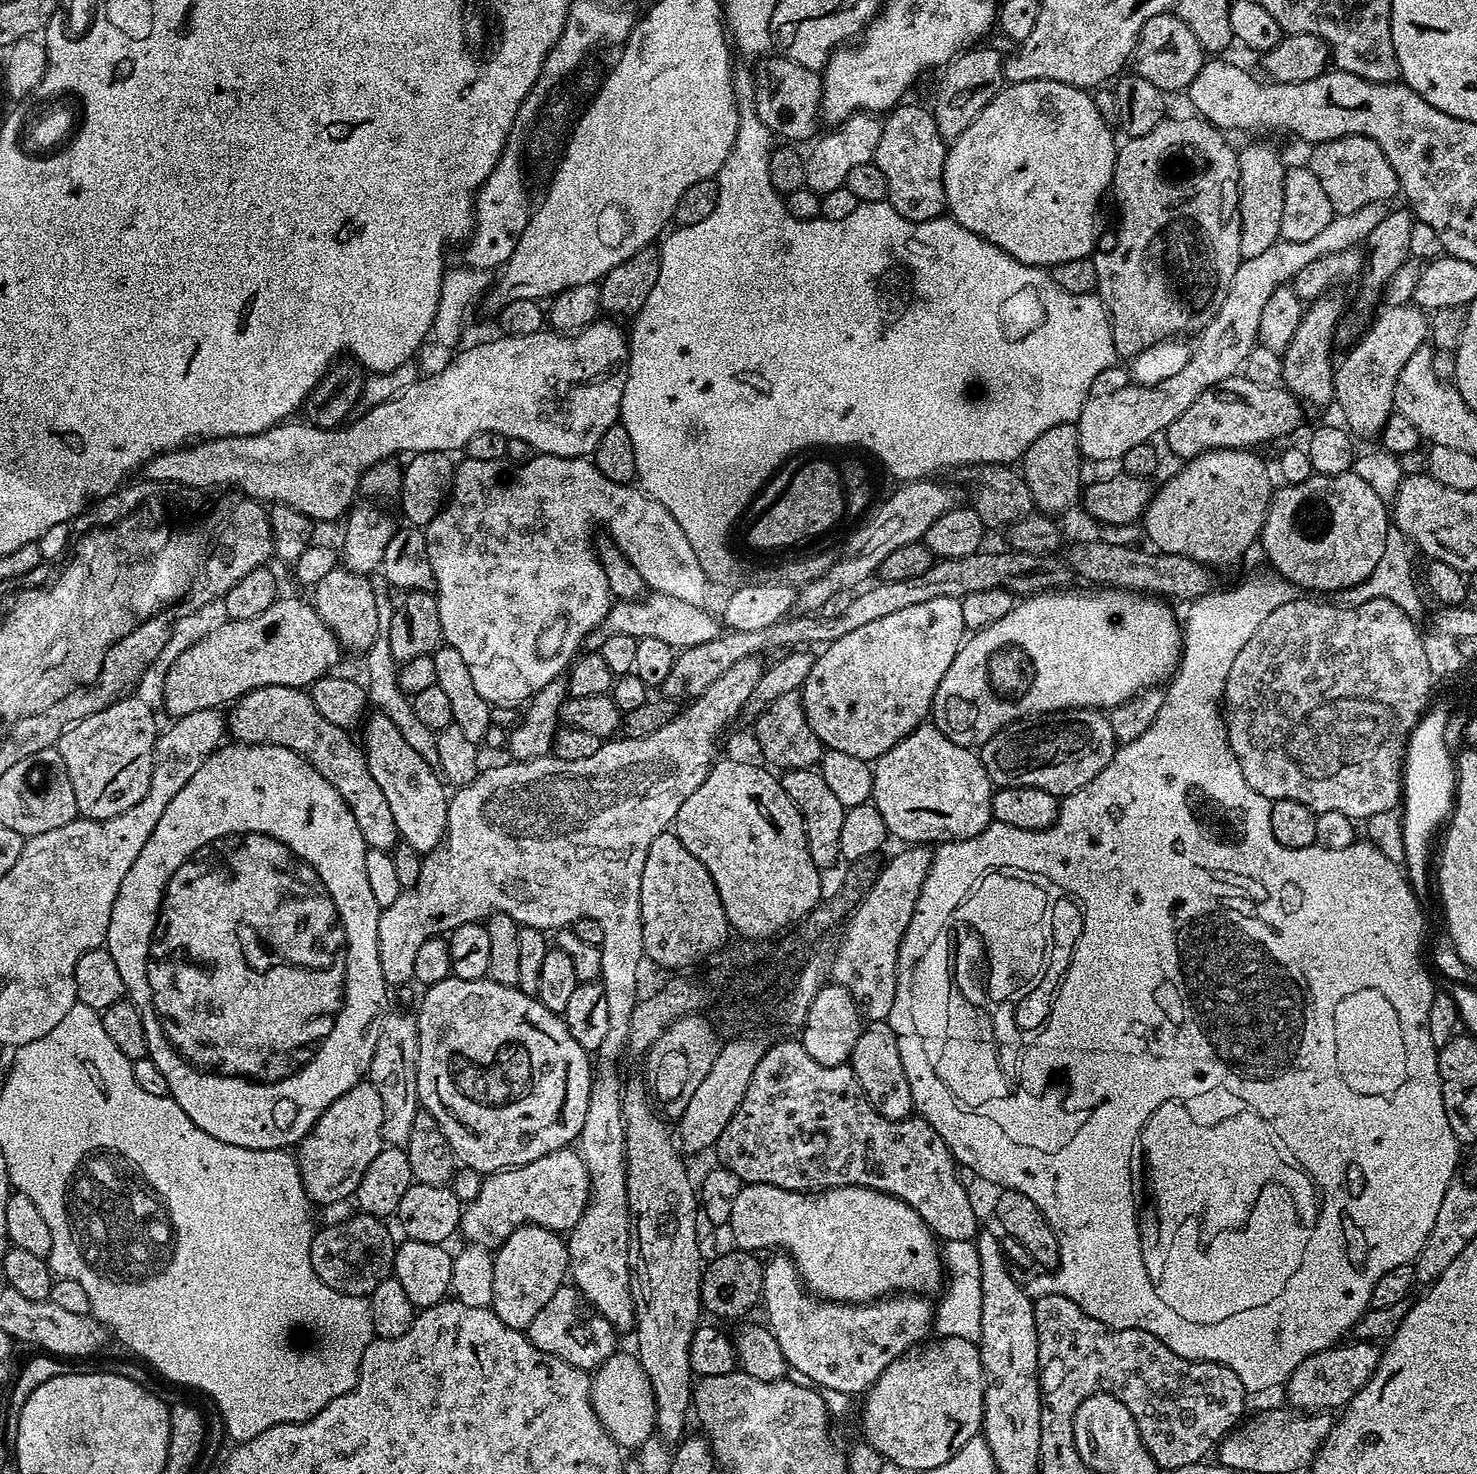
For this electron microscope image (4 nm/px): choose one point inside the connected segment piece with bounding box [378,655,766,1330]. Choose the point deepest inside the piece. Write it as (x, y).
(544, 841)

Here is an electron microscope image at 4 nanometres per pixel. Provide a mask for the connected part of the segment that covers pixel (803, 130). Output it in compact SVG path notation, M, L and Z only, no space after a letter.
M775 58L756 77L756 109L758 118L766 122L768 129L777 137L788 142L811 141L817 135L816 120L821 119L820 99L822 98L822 76L812 72L798 62Z

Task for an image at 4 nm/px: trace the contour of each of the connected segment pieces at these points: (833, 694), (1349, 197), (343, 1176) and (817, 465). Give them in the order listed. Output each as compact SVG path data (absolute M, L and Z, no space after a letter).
M934 598L930 602L918 602L918 606L906 606L906 610L897 610L895 614L889 614L886 618L877 618L875 622L869 622L867 626L861 626L860 629L845 634L843 638L838 638L821 651L824 653L819 653L815 657L813 668L802 687L804 716L808 719L808 725L812 728L812 732L820 739L820 743L825 749L842 750L842 754L854 754L854 758L875 762L882 754L886 754L886 750L890 750L898 742L902 742L902 738L909 736L914 729L929 719L934 694L938 690L938 682L942 682L942 678L946 678L946 670L950 670L950 662L954 662L965 639L966 629L962 622L962 606L959 600L954 598Z
M1347 135L1315 145L1311 151L1312 157L1306 160L1307 167L1311 168L1314 178L1318 178L1322 190L1326 190L1326 198L1330 198L1335 215L1349 216L1362 210L1362 206L1384 204L1400 192L1394 166L1390 166L1378 142L1370 138Z
M361 1082L325 1110L295 1149L296 1164L300 1167L308 1199L313 1205L323 1206L338 1199L355 1197L362 1174L366 1174L370 1162L378 1158L383 1147L384 1103L372 1084Z
M812 460L793 474L784 493L749 526L748 540L756 548L788 548L830 531L844 515L844 487L840 485L839 467L828 460Z

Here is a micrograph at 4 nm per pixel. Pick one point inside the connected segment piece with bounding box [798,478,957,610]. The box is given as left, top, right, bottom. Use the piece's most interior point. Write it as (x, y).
(904, 516)

